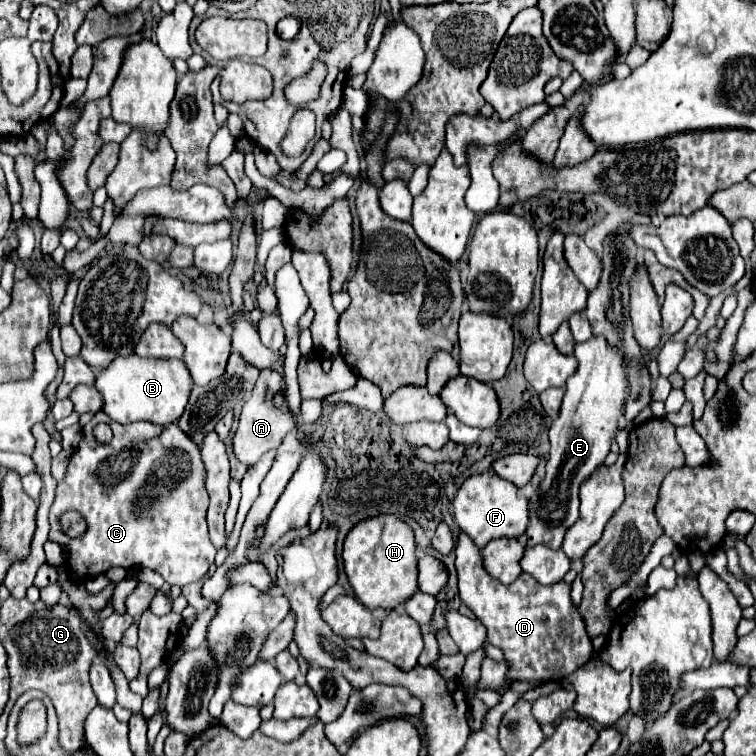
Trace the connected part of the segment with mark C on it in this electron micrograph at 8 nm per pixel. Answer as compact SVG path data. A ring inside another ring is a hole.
M99 412L93 420L83 426L83 438L69 458L69 466L65 478L57 482L55 502L49 510L49 540L63 546L67 552L67 566L79 578L93 578L97 574L105 574L109 568L121 566L125 570L135 566L145 566L159 572L167 584L185 586L191 582L199 582L215 560L215 546L209 540L205 510L209 504L209 496L205 490L205 466L197 444L183 434L177 424L169 424L163 432L147 442L135 442L131 448L123 448L123 426L111 422L107 414ZM105 422L113 430L113 440L109 444L99 444L93 436L93 424ZM67 510L77 510L87 520L87 532L75 540L75 544L63 544L59 530L59 516Z

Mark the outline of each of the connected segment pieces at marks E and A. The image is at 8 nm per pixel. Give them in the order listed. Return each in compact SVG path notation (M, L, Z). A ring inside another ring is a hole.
M595 336L595 338L589 338L587 342L575 344L575 358L579 360L579 370L567 380L567 390L565 390L559 418L549 428L551 450L545 466L545 478L541 480L535 496L529 498L529 526L525 532L527 546L545 544L553 550L561 548L565 532L579 520L579 496L577 496L579 486L597 470L597 466L603 464L605 456L609 454L611 440L617 432L617 422L623 416L621 410L625 406L627 384L625 384L625 358L621 350L609 344L607 338Z
M261 370L259 374L259 380L253 388L253 394L251 398L243 404L243 410L241 410L241 416L239 416L239 424L237 424L237 430L233 434L233 454L239 462L243 462L245 466L253 466L257 464L257 460L267 452L267 450L273 450L273 448L279 448L281 446L281 440L283 436L297 426L295 418L291 416L291 412L287 410L287 406L281 406L281 408L275 408L273 406L273 396L279 392L279 390L285 390L283 386L283 376L275 370Z

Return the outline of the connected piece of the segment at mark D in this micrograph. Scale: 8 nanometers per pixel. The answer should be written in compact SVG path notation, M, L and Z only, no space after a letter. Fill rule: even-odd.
M459 532L455 554L461 600L485 624L487 640L503 650L511 666L509 680L561 680L591 660L593 646L579 612L571 604L569 584L543 586L529 574L521 574L515 582L503 586L487 574L481 550L463 532Z

